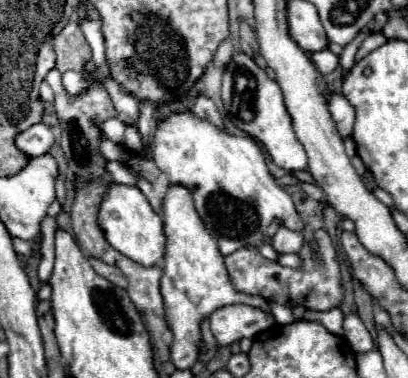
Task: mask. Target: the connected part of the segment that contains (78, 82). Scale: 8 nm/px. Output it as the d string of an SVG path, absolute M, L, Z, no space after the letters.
M84 70L82 72L64 72L62 74L62 86L68 90L68 94L80 94L88 82L84 82Z

